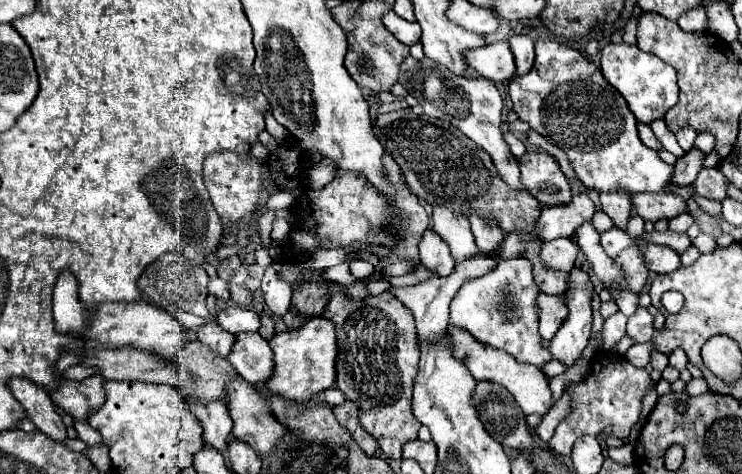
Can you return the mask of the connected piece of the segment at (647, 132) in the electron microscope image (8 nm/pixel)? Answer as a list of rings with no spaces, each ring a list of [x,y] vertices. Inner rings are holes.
[[[640,124],[640,126],[638,126],[638,132],[640,132],[640,140],[642,140],[648,148],[652,148],[652,150],[662,150],[662,144],[658,142],[658,138],[656,138],[654,132],[650,130],[650,126]]]

